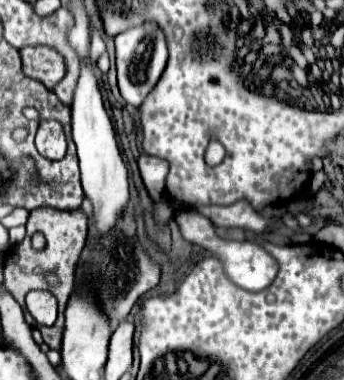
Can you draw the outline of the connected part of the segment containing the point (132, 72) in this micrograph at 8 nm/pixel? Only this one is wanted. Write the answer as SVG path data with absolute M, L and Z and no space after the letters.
M144 21L128 31L116 35L116 69L118 69L118 87L126 103L140 107L146 95L158 83L168 61L168 45L164 31L154 21Z

